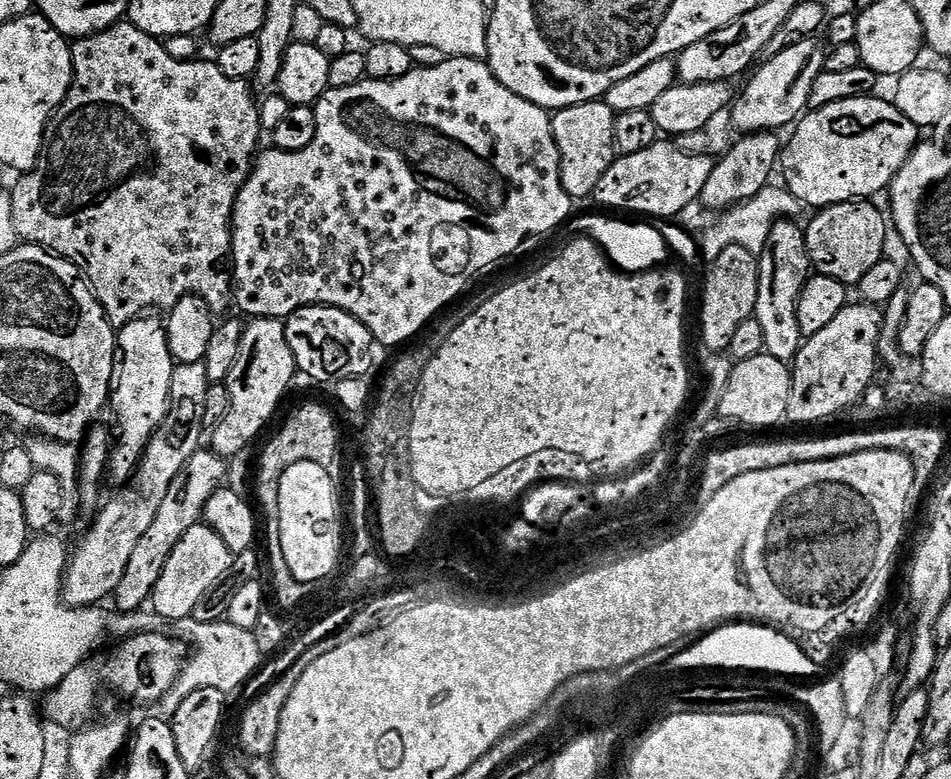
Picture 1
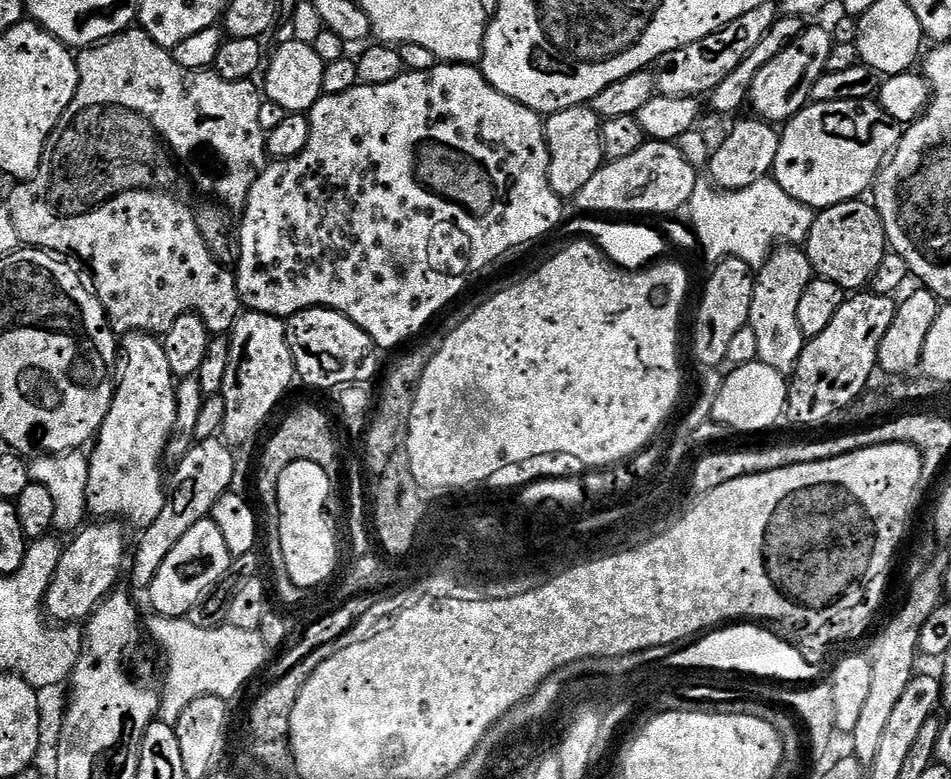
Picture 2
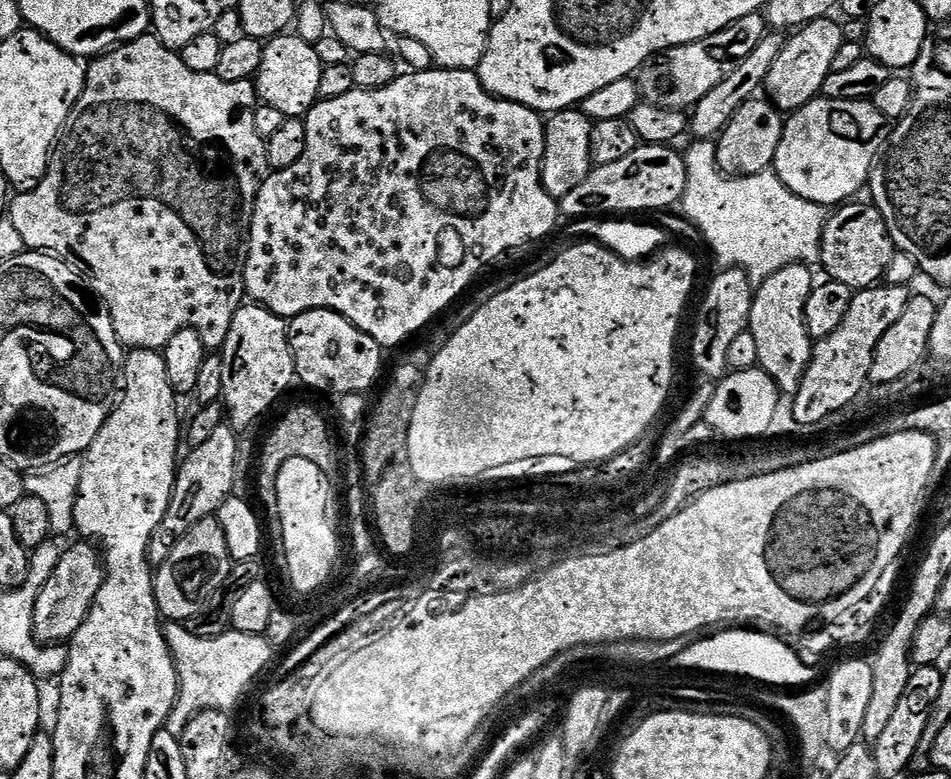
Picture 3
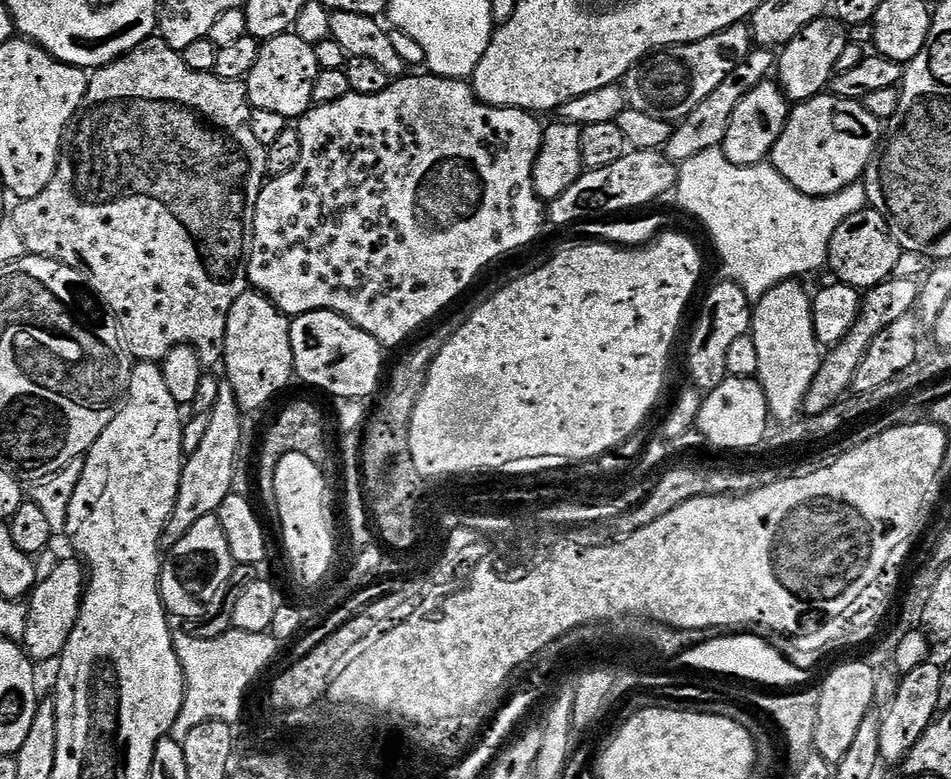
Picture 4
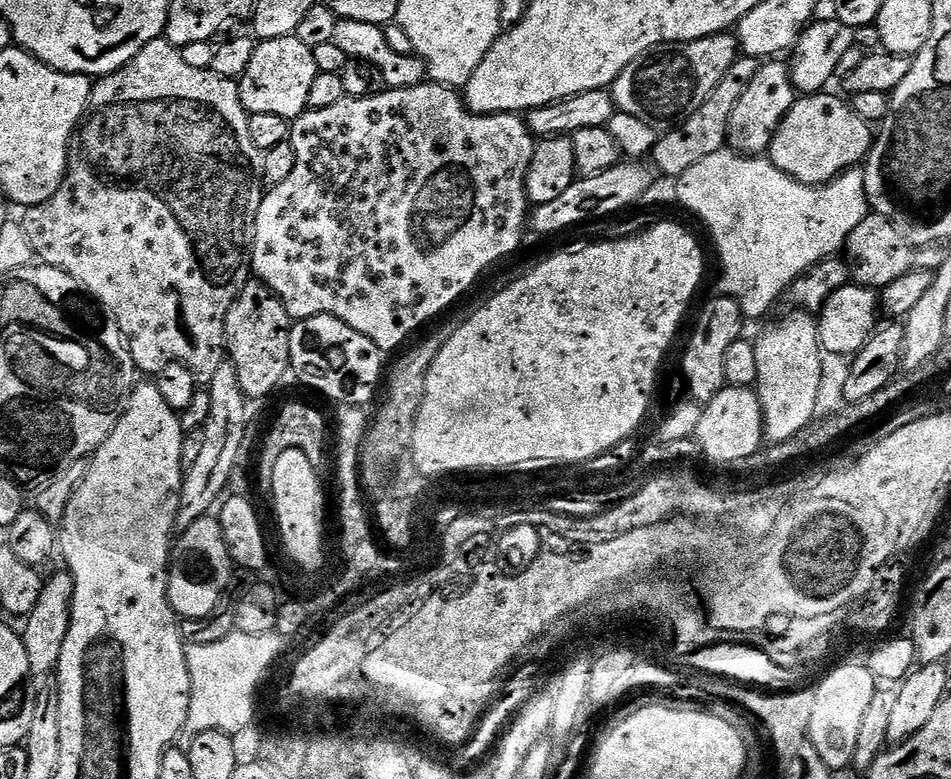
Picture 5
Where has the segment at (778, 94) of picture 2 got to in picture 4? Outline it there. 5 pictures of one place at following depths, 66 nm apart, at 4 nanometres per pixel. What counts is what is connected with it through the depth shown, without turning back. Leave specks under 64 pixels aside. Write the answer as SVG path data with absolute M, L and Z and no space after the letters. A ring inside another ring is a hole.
M832 16L816 19L781 49L776 72L784 95L793 103L804 103L819 95L831 81L839 55L850 43L847 27ZM780 74L780 76L779 76ZM824 87L824 88L823 88Z

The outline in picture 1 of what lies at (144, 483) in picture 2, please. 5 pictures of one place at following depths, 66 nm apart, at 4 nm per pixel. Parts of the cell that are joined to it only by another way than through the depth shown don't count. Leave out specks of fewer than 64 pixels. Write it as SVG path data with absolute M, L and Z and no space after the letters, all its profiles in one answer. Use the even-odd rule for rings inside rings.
M159 315L138 316L129 324L119 325L116 333L118 359L110 393L110 408L116 411L116 432L114 428L108 472L114 479L124 482L131 481L150 438L159 430L168 413L174 361L165 321L156 316Z

